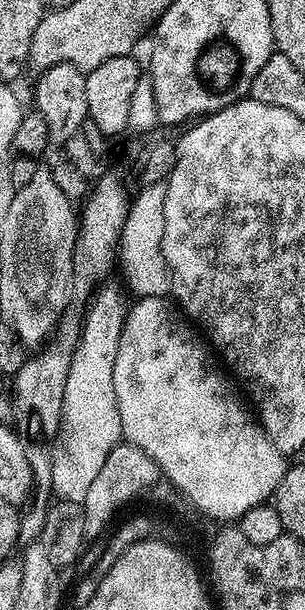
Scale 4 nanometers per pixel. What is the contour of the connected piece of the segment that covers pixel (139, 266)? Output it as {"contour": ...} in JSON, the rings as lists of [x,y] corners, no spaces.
{"contour":[[[166,183],[143,184],[139,193],[131,196],[129,214],[121,230],[118,267],[127,271],[131,284],[135,287],[135,296],[166,297],[171,291],[171,276],[167,273],[167,264],[163,260],[163,235],[165,234],[165,190]]]}

